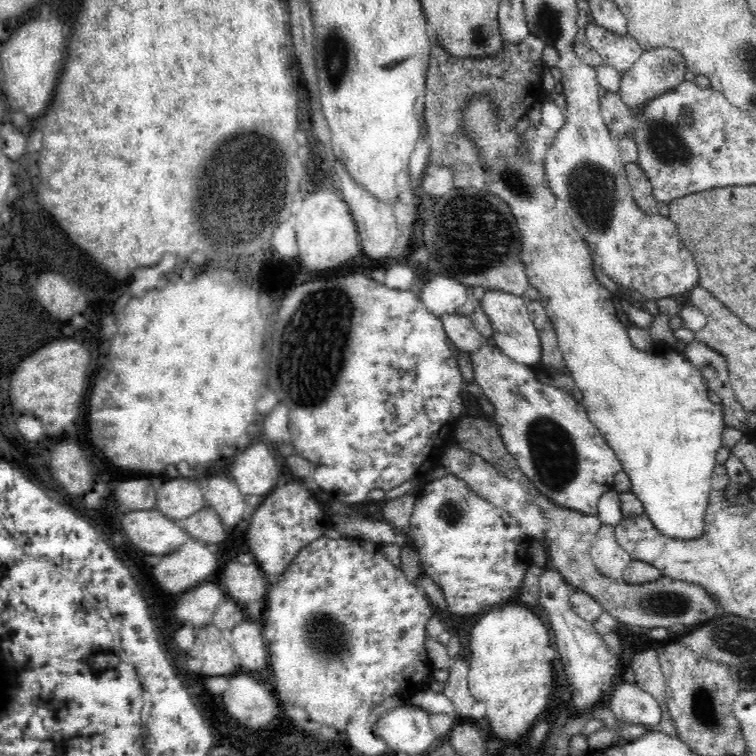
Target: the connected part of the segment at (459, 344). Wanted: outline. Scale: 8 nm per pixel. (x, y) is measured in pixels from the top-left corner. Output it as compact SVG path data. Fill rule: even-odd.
M444 314L442 324L444 324L444 330L446 330L448 338L452 340L452 344L466 354L474 354L484 342L484 336L478 332L478 328L474 328L472 318L468 318L468 316Z

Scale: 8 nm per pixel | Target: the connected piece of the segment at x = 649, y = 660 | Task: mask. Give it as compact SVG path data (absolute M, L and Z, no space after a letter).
M660 648L658 650L644 650L644 652L636 654L632 658L630 666L632 666L634 674L636 674L636 684L644 692L654 696L658 700L658 704L660 704L662 720L660 720L660 726L656 726L656 730L678 738L676 724L674 724L672 714L670 714L668 706L666 706L666 676L664 676L662 666L660 666Z

